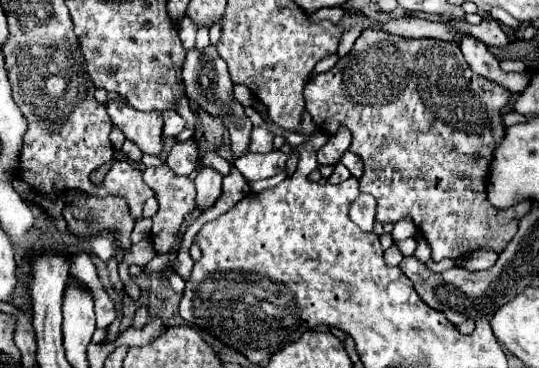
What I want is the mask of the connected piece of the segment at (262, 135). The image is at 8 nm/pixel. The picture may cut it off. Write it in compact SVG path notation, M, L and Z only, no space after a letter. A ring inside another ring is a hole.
M254 127L254 133L250 137L250 151L254 153L268 153L272 151L272 133L266 131L266 127Z

